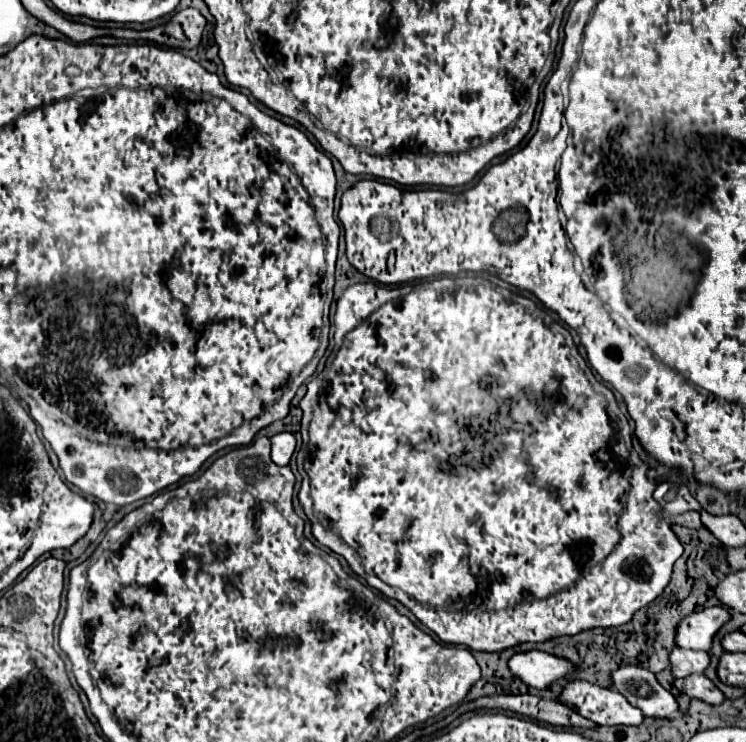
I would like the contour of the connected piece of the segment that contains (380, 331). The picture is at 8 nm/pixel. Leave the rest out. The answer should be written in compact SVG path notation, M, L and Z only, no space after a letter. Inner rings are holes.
M446 279L420 281L412 285L412 293L408 293L408 287L384 289L376 282L362 282L348 287L336 305L335 347L327 360L334 357L334 361L328 369L328 385L320 391L316 382L309 382L306 395L299 403L303 412L300 433L306 445L297 455L298 470L303 477L298 499L310 519L312 535L318 543L342 555L350 569L370 587L408 607L416 619L444 643L464 645L472 651L502 653L520 643L542 643L563 635L598 627L618 628L628 623L638 609L646 607L666 589L672 565L682 555L684 547L662 519L660 505L652 499L656 485L646 475L646 463L632 449L629 422L620 414L613 392L591 373L592 369L579 354L570 332L554 323L534 301L484 281L456 285L452 289L438 289L432 283L446 283ZM620 430L626 430L626 439Z

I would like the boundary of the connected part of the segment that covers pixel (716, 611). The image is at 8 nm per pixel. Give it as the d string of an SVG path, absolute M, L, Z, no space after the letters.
M708 607L698 613L690 613L676 627L676 645L684 649L708 651L716 631L730 619L724 607Z

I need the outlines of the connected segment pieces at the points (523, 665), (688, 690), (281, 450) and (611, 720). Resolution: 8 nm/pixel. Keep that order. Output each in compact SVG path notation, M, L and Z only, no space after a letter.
M542 651L516 653L508 661L508 667L516 677L520 677L524 683L536 689L546 689L554 683L554 679L560 679L574 671L572 663L568 663L566 659Z
M694 673L684 679L674 679L674 687L680 693L686 693L692 699L706 701L710 705L720 705L724 701L724 695L720 693L720 689L702 673Z
M278 433L272 439L272 461L276 465L288 465L296 449L296 439L292 433Z
M582 679L568 681L560 691L558 701L596 725L640 725L644 719L640 709L624 701L624 697L614 689Z

